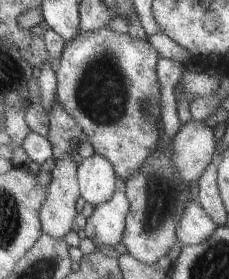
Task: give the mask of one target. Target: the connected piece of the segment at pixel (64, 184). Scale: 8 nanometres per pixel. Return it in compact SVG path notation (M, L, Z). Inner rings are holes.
M73 158L57 162L51 170L49 198L41 210L43 234L49 234L57 240L63 240L75 228L77 218L77 200L81 196L79 166Z

